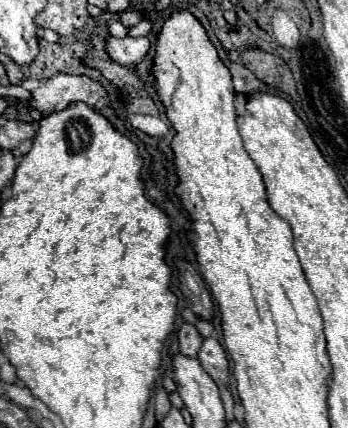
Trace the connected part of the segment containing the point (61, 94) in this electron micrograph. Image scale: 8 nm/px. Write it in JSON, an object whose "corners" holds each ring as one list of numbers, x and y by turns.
{"corners":[[60,73,52,79,40,81,40,87,30,91,28,105,32,109,38,109,42,115,50,115,78,101,84,101,92,107,102,97,106,97,106,91,102,89,100,83,92,81,90,77]]}

